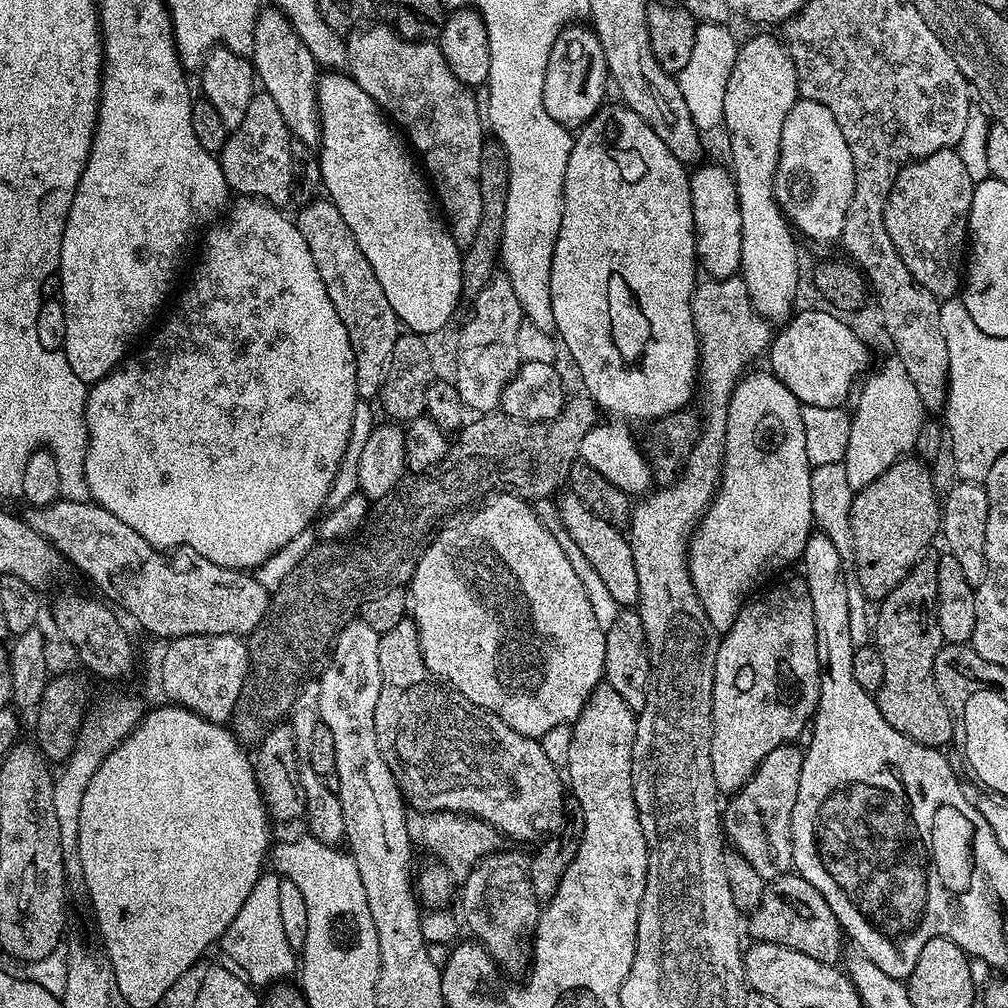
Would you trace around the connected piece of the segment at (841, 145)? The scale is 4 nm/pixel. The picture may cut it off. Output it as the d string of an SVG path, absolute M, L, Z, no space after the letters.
M797 99L790 114L786 114L786 122L782 122L782 142L776 167L776 201L789 224L801 237L809 236L820 244L839 241L846 222L846 206L850 206L853 194L854 162L850 158L850 146L846 146L846 138L842 138L842 130L838 122L834 122L834 114L830 114L822 102Z

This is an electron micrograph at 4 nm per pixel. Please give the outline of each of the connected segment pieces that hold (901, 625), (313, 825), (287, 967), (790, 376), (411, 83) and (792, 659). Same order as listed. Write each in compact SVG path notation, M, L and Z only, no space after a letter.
M925 554L914 562L906 578L890 590L888 597L879 601L880 613L874 616L874 645L885 667L881 688L874 693L878 710L898 734L906 734L906 738L928 750L954 740L952 711L934 682L934 658L945 645L942 630L938 630L937 598L938 555Z
M309 678L298 690L294 698L294 706L286 717L292 726L294 742L296 743L296 757L300 767L300 781L304 791L304 816L308 820L307 831L314 837L327 844L339 845L344 840L344 819L340 797L322 783L322 778L314 774L314 766L310 766L310 741L314 738L314 726L320 723L320 682L319 679Z
M268 870L260 875L246 902L242 902L242 910L238 910L234 922L230 922L222 937L225 954L233 960L231 963L239 969L244 979L257 990L287 981L284 979L291 972L293 975L298 968L297 953L290 946L290 942L286 942L286 934L282 930L278 903L280 882L281 877L275 871Z
M823 307L797 311L775 333L770 348L770 371L788 387L790 394L799 398L801 405L809 408L838 408L849 399L850 393L838 386L830 386L826 378L826 310Z
M380 23L365 26L347 37L347 71L402 129L407 143L418 153L423 171L430 177L448 231L457 246L467 250L470 242L474 242L474 234L478 234L484 209L480 167L486 124L481 109L480 112L476 109L477 93L451 72L436 42L404 40L395 27L387 28Z
M803 578L788 580L770 589L765 596L758 596L744 604L734 624L728 632L723 633L716 646L710 762L714 766L714 782L724 794L740 789L754 774L762 758L770 754L770 750L799 741L799 736L805 735L815 716L816 704L820 701L814 605L810 603L810 590L806 582Z

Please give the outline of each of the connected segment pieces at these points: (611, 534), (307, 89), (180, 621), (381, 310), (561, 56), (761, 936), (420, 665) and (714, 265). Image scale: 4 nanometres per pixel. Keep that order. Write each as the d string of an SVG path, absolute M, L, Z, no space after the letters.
M571 490L565 491L565 496L558 500L558 511L566 534L570 534L570 538L574 538L578 550L582 550L586 562L590 562L590 566L597 571L598 578L605 583L606 590L613 595L614 600L622 608L635 605L640 596L634 567L634 554L629 537L617 525L602 522L602 518L593 514L584 505L582 498L578 498Z
M261 12L254 26L250 63L259 87L270 94L270 98L274 98L293 140L300 140L306 147L315 149L320 142L320 107L316 101L318 65L314 54L310 54L304 40L298 38L294 26L284 12Z
M59 499L41 508L29 507L24 519L42 538L46 538L60 551L69 565L78 568L102 593L109 603L118 604L146 631L162 640L190 637L194 634L230 634L247 637L262 622L268 609L270 592L244 570L223 568L192 548L155 548L142 534L130 530L122 518L114 518L110 510L88 500L66 501Z
M317 198L297 212L300 213L295 213L296 225L302 238L306 238L306 246L310 246L310 258L314 258L318 274L322 274L322 286L326 286L326 294L330 294L330 302L334 302L334 310L338 310L338 318L342 318L342 326L346 326L346 334L350 334L357 397L361 401L375 401L380 387L384 385L384 377L388 375L394 342L402 334L400 320L394 314L394 306L390 306L378 278L374 278L374 270L370 270L366 254L358 250L358 242L354 234L350 234L346 218L338 214L338 206L334 206L331 199Z
M569 26L558 34L546 66L546 82L542 82L542 106L546 106L546 114L569 130L583 128L599 113L606 100L603 88L609 76L608 63L596 33L588 26L576 27Z
M785 874L767 881L760 905L747 917L746 932L752 935L753 941L768 940L771 944L781 944L827 964L836 964L846 945L841 926L834 918L834 910L826 906L826 898L822 898L822 894L798 874Z
M405 618L381 635L378 670L382 670L382 690L378 690L378 706L374 710L374 734L378 738L378 750L392 771L409 809L474 816L491 824L505 837L513 836L516 840L536 839L540 842L560 831L566 822L566 784L561 769L546 758L537 737L510 730L502 718L474 706L474 702L467 700L461 692L445 686L432 675L420 653L420 639L411 618Z
M701 163L689 175L690 202L694 210L696 259L709 277L725 280L740 272L742 262L742 210L738 210L738 190L732 173L720 164Z

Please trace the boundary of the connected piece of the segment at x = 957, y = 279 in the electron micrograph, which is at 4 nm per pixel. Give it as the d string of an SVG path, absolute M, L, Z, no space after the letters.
M943 148L905 164L896 175L884 207L886 234L898 250L906 270L930 294L952 298L962 288L962 265L966 260L968 215L974 198L974 181L959 151Z

